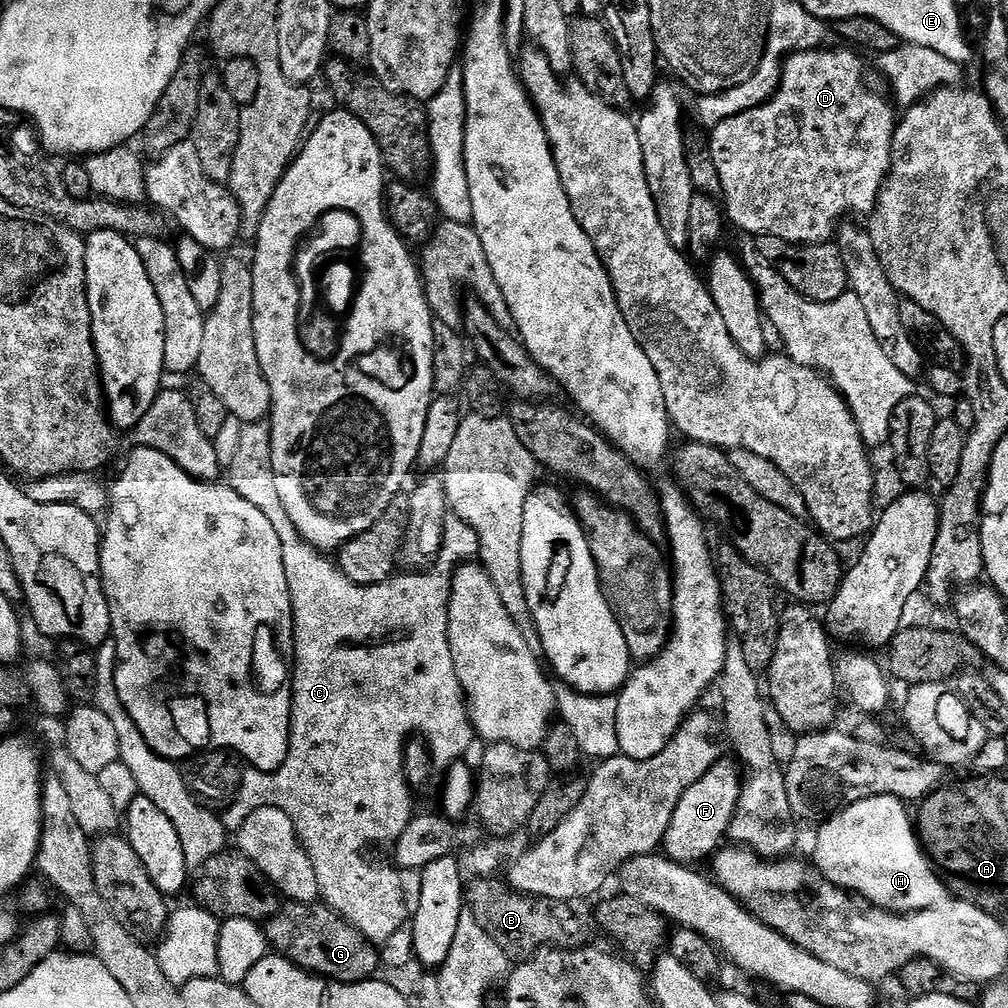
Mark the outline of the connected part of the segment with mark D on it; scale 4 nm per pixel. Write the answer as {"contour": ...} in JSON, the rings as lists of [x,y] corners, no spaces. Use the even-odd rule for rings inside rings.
{"contour":[[[828,46],[814,52],[793,52],[784,62],[780,88],[768,103],[754,110],[746,110],[734,118],[726,118],[719,126],[711,129],[708,145],[714,154],[714,167],[718,169],[718,178],[722,182],[722,204],[726,209],[727,219],[731,223],[733,220],[744,234],[751,234],[753,237],[773,236],[795,244],[822,244],[831,241],[837,235],[838,225],[847,217],[844,216],[847,212],[857,212],[858,215],[867,217],[875,209],[876,200],[888,178],[888,171],[892,168],[892,139],[896,133],[898,112],[895,112],[897,109],[893,101],[885,93],[884,97],[868,81],[865,57],[859,51],[849,50],[844,46],[832,47]]]}

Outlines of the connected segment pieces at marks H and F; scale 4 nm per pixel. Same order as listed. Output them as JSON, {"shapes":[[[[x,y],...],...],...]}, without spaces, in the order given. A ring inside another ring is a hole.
{"shapes":[[[[875,796],[854,802],[849,808],[842,808],[834,816],[829,816],[819,825],[816,832],[816,849],[813,850],[811,859],[814,861],[814,867],[822,873],[825,878],[836,888],[843,888],[844,891],[853,893],[862,900],[867,900],[873,908],[885,908],[888,912],[921,912],[923,908],[929,908],[939,904],[945,895],[946,889],[933,865],[930,863],[925,851],[920,846],[920,841],[916,834],[913,817],[907,812],[905,801],[900,800],[897,796]]],[[[721,758],[717,764],[710,766],[710,770],[706,770],[706,774],[702,774],[702,778],[698,778],[686,794],[682,794],[664,835],[663,855],[675,864],[685,866],[699,865],[699,860],[707,861],[728,836],[728,827],[738,806],[741,779],[742,769],[735,759]]]]}

